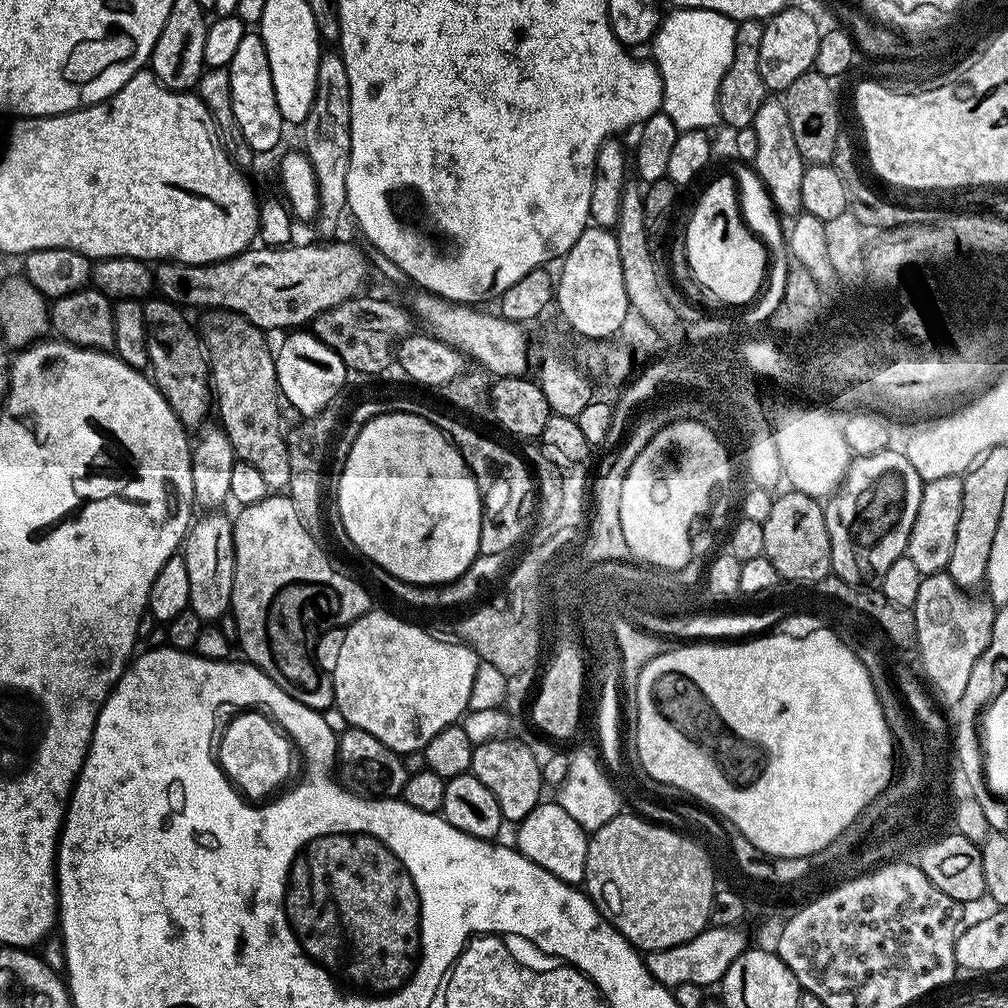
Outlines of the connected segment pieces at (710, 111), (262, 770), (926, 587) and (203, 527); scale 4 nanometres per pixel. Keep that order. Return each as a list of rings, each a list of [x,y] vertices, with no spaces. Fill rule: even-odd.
[[[676,8],[672,13],[665,15],[660,21],[660,26],[655,33],[654,39],[651,41],[650,49],[652,48],[651,55],[654,57],[656,69],[660,71],[660,77],[664,83],[664,107],[662,111],[671,118],[674,126],[680,132],[689,132],[695,128],[705,130],[715,124],[721,123],[720,111],[718,110],[718,90],[722,78],[726,74],[726,70],[730,66],[730,58],[734,58],[734,34],[736,33],[737,21],[731,20],[728,16],[718,14],[714,10],[706,10],[705,8]]]
[[[250,706],[248,716],[246,712],[238,712],[236,724],[232,710],[232,718],[228,718],[228,728],[214,728],[210,734],[220,742],[222,781],[228,784],[228,789],[233,794],[245,798],[275,797],[285,787],[284,779],[291,774],[292,767],[295,764],[297,767],[298,753],[292,732],[288,732],[288,728],[284,728],[284,723],[280,721],[278,714],[268,710],[266,706],[258,706],[258,708]],[[276,722],[278,728],[274,728]]]
[[[947,571],[931,572],[921,579],[918,586],[914,609],[918,626],[916,648],[920,652],[920,664],[924,667],[923,679],[930,688],[932,683],[931,691],[941,705],[955,706],[962,694],[966,694],[974,662],[978,662],[980,655],[988,649],[997,605],[991,599],[983,599],[979,600],[976,594],[960,588]]]
[[[212,510],[204,517],[193,519],[188,535],[182,541],[182,555],[186,562],[186,575],[190,578],[190,598],[188,607],[203,622],[220,622],[223,616],[229,615],[232,607],[232,587],[234,586],[234,534],[232,533],[233,521],[223,516],[223,511]]]

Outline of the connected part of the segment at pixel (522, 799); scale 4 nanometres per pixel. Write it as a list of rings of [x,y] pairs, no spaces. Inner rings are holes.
[[[509,738],[488,740],[485,744],[477,744],[472,750],[472,775],[494,794],[498,802],[498,810],[504,815],[505,821],[519,822],[541,803],[540,788],[542,781],[540,774],[541,761],[524,744]]]

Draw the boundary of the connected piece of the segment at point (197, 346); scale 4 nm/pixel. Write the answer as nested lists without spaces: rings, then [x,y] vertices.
[[[165,298],[152,299],[143,301],[150,379],[164,395],[166,402],[170,402],[174,414],[178,414],[184,427],[189,430],[199,429],[209,419],[208,407],[211,409],[214,404],[206,349],[197,329],[195,332],[191,322],[183,316],[181,305]]]

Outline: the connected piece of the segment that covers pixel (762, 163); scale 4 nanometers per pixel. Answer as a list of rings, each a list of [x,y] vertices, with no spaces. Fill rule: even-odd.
[[[766,98],[762,106],[758,106],[758,114],[751,128],[754,134],[758,134],[754,171],[768,189],[768,197],[772,199],[772,207],[777,213],[784,218],[795,217],[802,209],[802,174],[806,161],[798,150],[798,142],[794,142],[794,130],[790,130],[790,114],[783,99]]]

